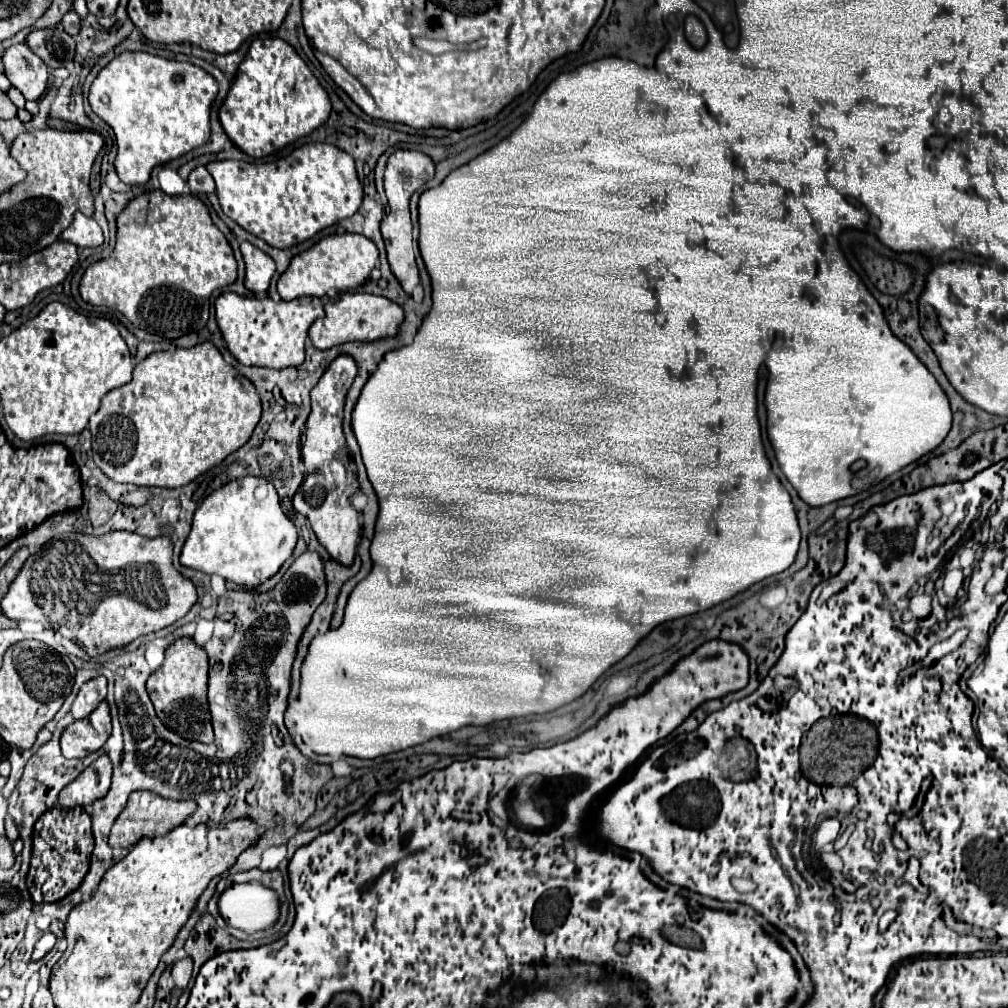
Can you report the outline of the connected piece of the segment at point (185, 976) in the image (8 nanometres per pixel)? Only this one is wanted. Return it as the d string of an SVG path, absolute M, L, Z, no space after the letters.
M189 956L181 958L181 960L175 960L173 962L173 968L171 968L171 976L173 976L173 982L177 988L187 988L189 984L189 978L191 978L191 970L193 970L193 960Z

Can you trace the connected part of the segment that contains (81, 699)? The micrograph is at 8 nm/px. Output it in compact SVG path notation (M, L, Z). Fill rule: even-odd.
M97 676L97 678L85 682L73 702L73 708L71 708L73 718L87 718L97 708L97 704L105 698L105 694L107 694L105 676Z

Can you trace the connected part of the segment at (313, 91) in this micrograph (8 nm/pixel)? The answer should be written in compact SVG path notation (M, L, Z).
M259 38L251 44L245 60L237 68L229 94L219 108L219 122L237 148L241 148L251 158L263 158L319 128L329 118L329 112L331 102L327 92L321 88L321 84L317 82L305 60L293 50L293 46L281 38Z

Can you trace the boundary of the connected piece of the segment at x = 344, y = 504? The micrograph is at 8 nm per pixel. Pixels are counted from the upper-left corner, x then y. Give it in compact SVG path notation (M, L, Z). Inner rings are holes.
M337 356L327 372L321 376L317 386L311 390L311 414L305 430L305 444L301 458L305 464L303 482L293 496L293 508L303 514L319 538L321 546L331 554L333 560L343 566L351 566L355 558L355 548L359 542L359 514L353 508L349 496L357 490L355 472L349 458L349 448L341 430L343 424L343 404L345 394L357 374L357 364L351 356Z

